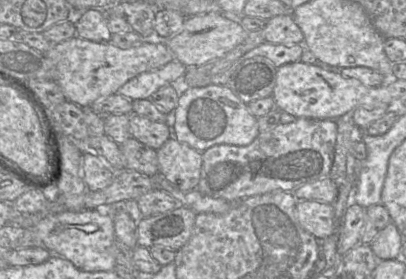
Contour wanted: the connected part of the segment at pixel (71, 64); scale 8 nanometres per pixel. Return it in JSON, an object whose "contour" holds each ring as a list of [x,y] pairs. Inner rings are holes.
{"contour":[[[76,35],[55,44],[45,54],[56,67],[55,81],[62,89],[66,101],[82,108],[89,108],[93,102],[117,94],[118,90],[134,77],[158,69],[174,60],[164,40],[142,40],[131,48],[121,49],[111,42],[93,42]]]}

